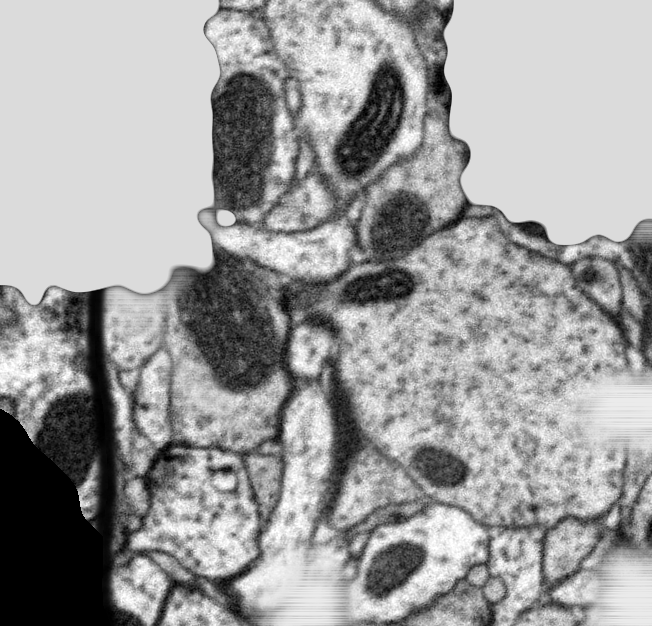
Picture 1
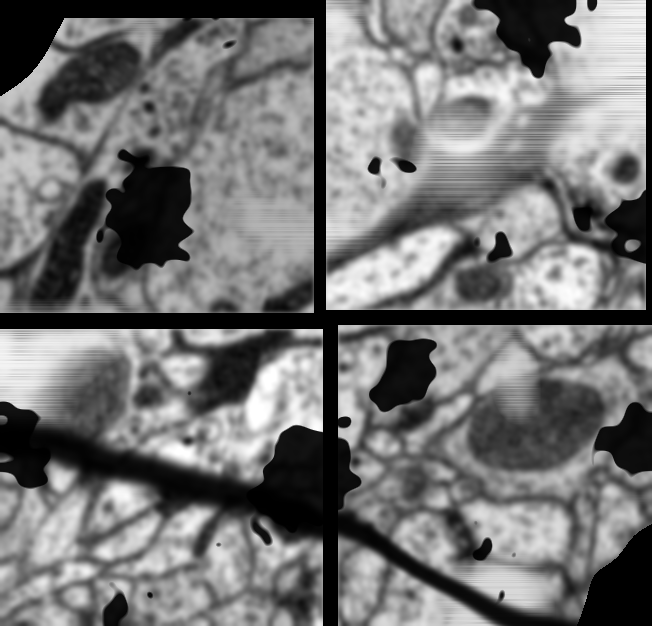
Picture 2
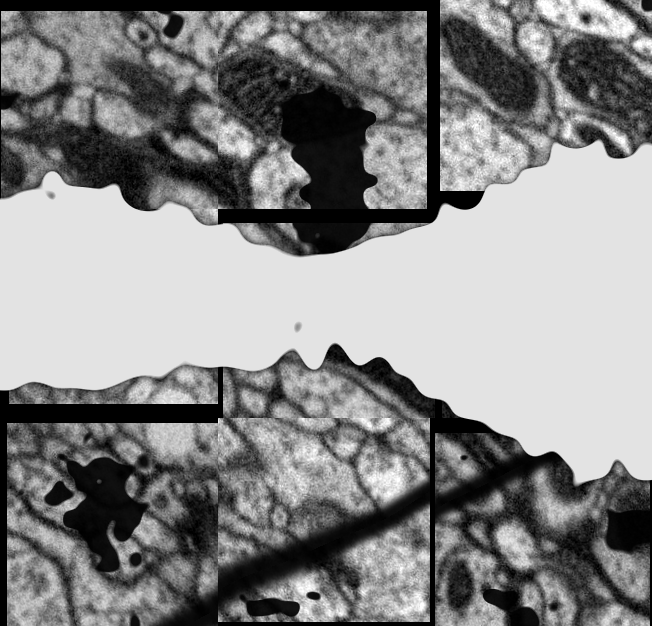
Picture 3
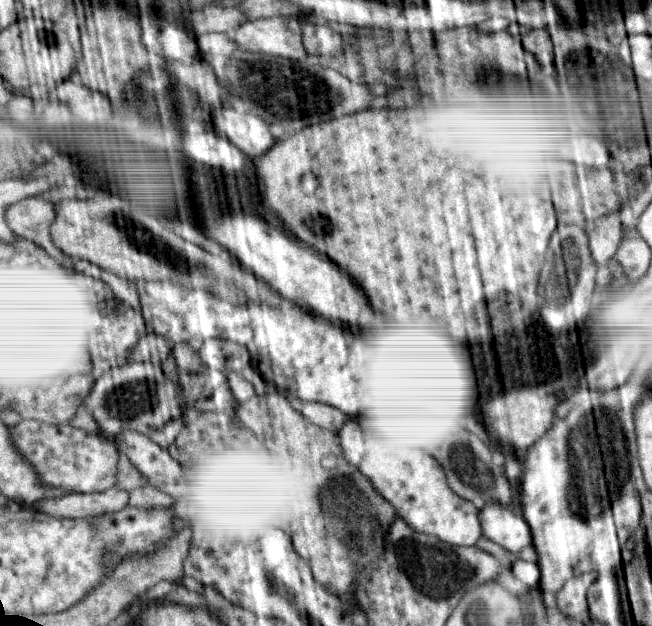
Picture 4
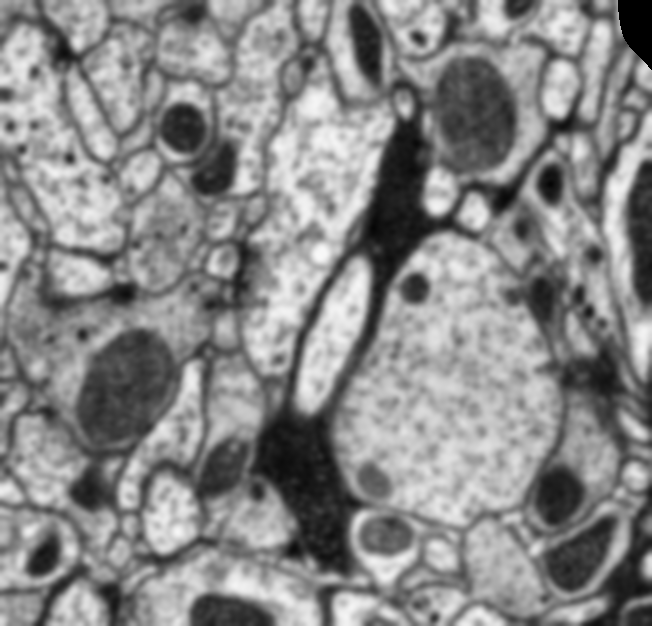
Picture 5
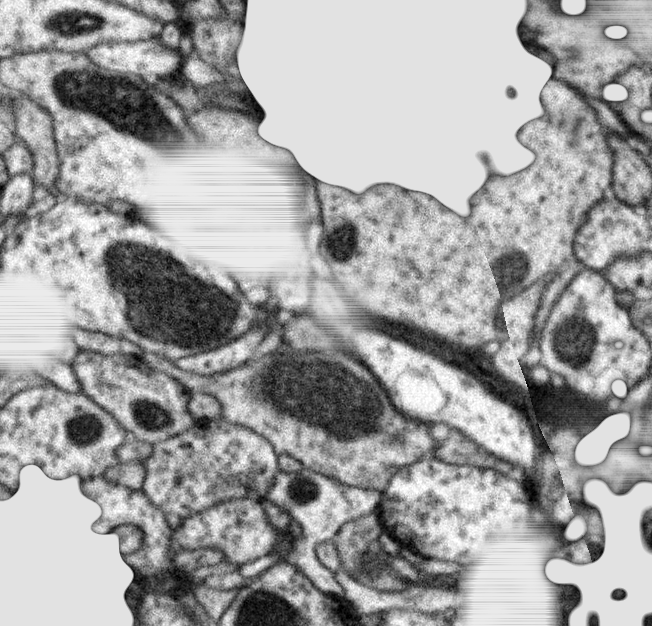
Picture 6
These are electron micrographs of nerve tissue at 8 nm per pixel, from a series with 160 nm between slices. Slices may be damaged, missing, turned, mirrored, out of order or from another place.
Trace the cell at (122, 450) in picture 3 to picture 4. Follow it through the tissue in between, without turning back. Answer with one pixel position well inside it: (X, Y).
(167, 474)

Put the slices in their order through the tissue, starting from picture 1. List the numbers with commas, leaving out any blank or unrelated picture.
1, 6, 2, 5, 4, 3

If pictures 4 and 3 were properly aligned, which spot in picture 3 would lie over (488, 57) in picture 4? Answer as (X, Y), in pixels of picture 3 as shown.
(497, 46)

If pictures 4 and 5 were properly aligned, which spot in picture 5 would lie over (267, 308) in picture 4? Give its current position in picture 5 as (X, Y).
(318, 254)

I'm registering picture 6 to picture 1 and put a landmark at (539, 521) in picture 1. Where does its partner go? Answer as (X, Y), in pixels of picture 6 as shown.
(610, 216)

